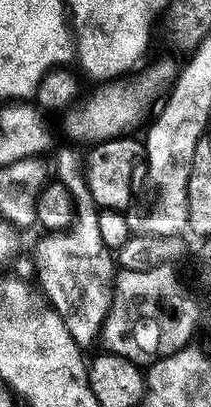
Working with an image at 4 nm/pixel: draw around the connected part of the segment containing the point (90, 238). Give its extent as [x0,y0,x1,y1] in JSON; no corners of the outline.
[37,150,115,348]

